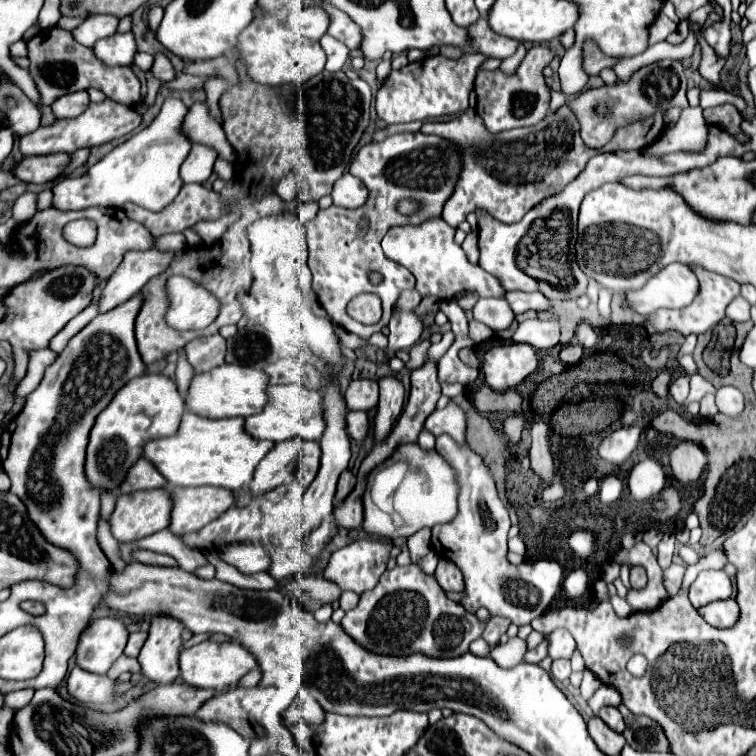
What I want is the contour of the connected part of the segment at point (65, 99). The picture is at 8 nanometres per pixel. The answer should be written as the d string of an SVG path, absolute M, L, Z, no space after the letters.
M76 91L76 93L68 93L62 95L60 99L56 99L52 103L52 113L56 119L68 119L68 117L76 117L84 111L84 107L88 107L90 99L86 91Z

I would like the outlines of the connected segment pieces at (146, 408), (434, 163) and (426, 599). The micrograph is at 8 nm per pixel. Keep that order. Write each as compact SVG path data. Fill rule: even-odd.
M144 373L126 383L114 395L108 407L96 417L96 423L90 431L86 455L88 481L98 489L116 491L124 471L128 471L128 467L140 459L140 449L144 443L148 443L148 439L160 439L164 435L176 433L182 413L184 401L170 377L162 373Z
M398 133L386 137L382 143L372 143L362 147L350 163L352 175L360 177L368 189L368 203L356 211L342 207L320 209L316 219L306 225L308 249L310 249L310 271L314 275L314 291L320 297L322 307L328 315L346 327L360 339L368 339L372 333L380 331L390 321L392 305L398 301L404 289L414 287L414 277L408 269L394 263L382 253L380 241L386 231L394 225L420 225L442 215L442 207L454 191L454 185L462 173L460 147L438 135L424 133ZM412 197L422 203L422 211L414 217L404 217L398 213L396 205L400 199ZM380 273L382 283L372 285L368 275ZM360 293L376 293L382 299L382 319L376 325L362 325L346 315L346 303Z
M412 563L408 567L396 565L380 577L374 589L364 591L360 603L344 615L342 627L362 647L376 653L410 655L424 651L424 655L432 657L456 657L464 655L470 643L482 635L486 621L476 619L476 615L468 613L460 603L448 599L436 577L420 573Z

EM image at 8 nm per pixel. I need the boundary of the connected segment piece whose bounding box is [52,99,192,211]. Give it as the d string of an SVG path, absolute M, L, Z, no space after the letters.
M166 99L158 117L146 129L138 131L128 141L116 145L104 159L100 159L94 167L90 167L82 177L66 177L60 183L56 183L54 189L52 189L54 191L54 207L60 209L60 211L72 211L72 209L84 209L84 207L90 207L90 205L122 207L124 203L136 203L136 205L146 207L150 211L164 209L168 203L172 203L172 199L180 191L182 179L178 175L178 169L180 169L182 161L186 159L186 155L190 153L190 147L192 147L190 139L182 133L186 113L188 113L188 109L180 99Z

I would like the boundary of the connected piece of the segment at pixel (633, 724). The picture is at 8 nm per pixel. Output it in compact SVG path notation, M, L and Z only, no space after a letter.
M620 705L618 709L624 715L624 721L628 723L622 735L626 737L630 747L638 751L662 751L662 753L670 751L670 743L664 735L664 729L656 721L644 715L630 715L630 711L624 705Z

